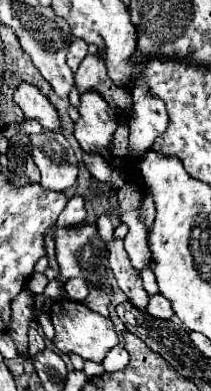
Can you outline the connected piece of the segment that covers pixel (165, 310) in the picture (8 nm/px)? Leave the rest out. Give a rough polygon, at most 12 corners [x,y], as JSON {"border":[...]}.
{"border":[[149,297],[147,311],[157,319],[173,317],[171,301]]}

